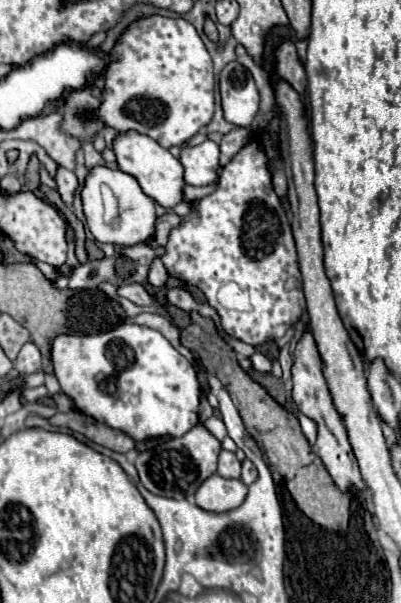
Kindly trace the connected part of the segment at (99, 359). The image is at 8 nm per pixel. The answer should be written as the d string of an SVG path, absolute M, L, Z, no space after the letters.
M123 323L99 335L59 335L53 341L51 359L61 391L73 399L81 413L127 433L135 441L163 435L177 437L199 423L197 407L201 391L195 369L159 331L135 323Z

